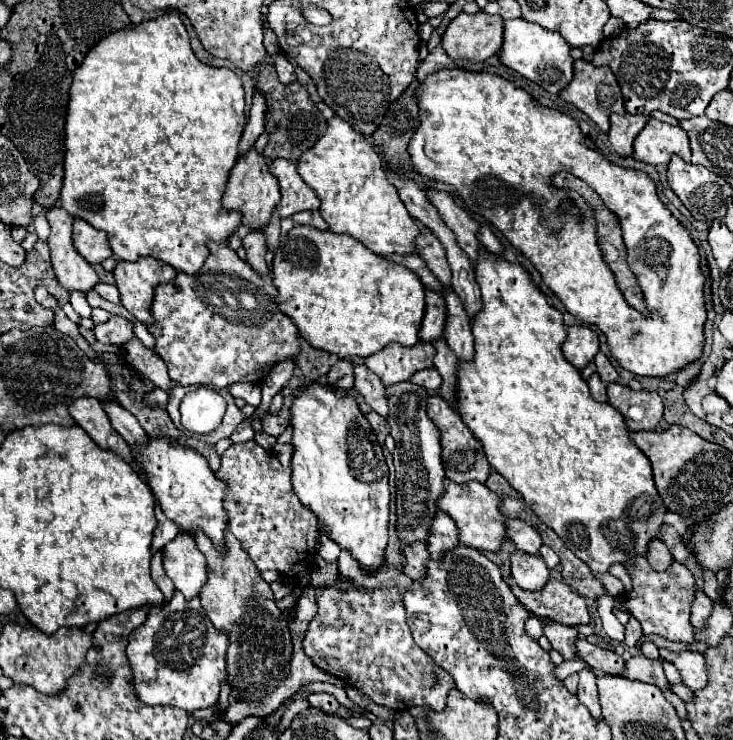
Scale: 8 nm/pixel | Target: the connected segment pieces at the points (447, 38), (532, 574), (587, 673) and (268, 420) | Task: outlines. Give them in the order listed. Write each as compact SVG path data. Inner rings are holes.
M483 11L469 15L469 13L459 13L449 27L443 33L443 49L447 51L449 57L465 57L471 61L485 61L493 55L499 53L499 49L503 47L503 19L495 17L495 15L487 15Z
M515 551L511 555L511 573L521 589L543 589L543 585L549 581L551 571L547 569L543 557Z
M583 667L579 673L579 701L591 711L593 717L601 717L601 707L599 707L599 695L597 685L597 677L595 673L591 671L591 667Z
M267 413L262 419L263 431L275 438L278 438L285 431L285 427L287 427L287 421L283 417L279 417L279 415Z

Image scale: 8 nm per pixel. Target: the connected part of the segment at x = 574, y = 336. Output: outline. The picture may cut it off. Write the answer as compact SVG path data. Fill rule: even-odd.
M587 325L569 327L567 341L563 343L563 355L571 365L583 369L587 363L593 361L597 351L599 351L599 337L591 327Z

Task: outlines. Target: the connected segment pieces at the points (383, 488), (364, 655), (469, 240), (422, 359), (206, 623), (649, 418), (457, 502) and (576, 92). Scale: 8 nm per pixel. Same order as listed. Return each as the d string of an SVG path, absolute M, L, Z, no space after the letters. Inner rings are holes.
M313 383L301 391L291 407L291 427L293 427L293 457L291 457L291 483L295 493L307 505L319 521L319 529L325 531L341 549L351 551L351 555L361 563L363 569L379 569L383 565L383 551L387 545L387 523L389 523L389 473L383 457L383 449L359 409L355 397L343 393L339 395L333 385Z
M337 577L329 587L317 587L315 597L317 615L303 635L303 651L319 669L343 679L371 701L395 711L415 705L427 705L433 711L445 709L445 697L455 689L455 681L451 673L439 669L415 645L397 587L367 589L353 585L351 579Z
M427 189L427 195L431 203L437 207L439 215L443 217L445 225L455 233L459 247L469 255L471 261L479 261L479 251L481 251L481 241L477 237L479 223L471 219L445 191L437 189Z
M419 341L413 347L403 347L399 343L391 343L375 355L365 357L365 365L373 371L383 385L397 385L401 381L409 381L421 369L433 367L435 347L431 343Z
M197 597L183 601L179 607L171 603L153 607L147 621L133 629L127 645L127 659L133 673L131 683L137 699L145 705L173 705L187 713L201 707L213 707L227 673L227 645L227 635L213 627Z
M609 383L607 395L625 417L629 431L653 431L663 419L663 399L655 391L633 391L621 383Z
M445 481L445 495L439 499L439 509L445 511L459 529L459 539L463 545L479 549L479 551L493 551L497 553L507 539L505 517L499 513L499 497L495 491L487 489L479 481L469 481L467 485L459 485L453 481Z
M585 59L575 61L575 77L559 95L567 103L575 105L585 115L589 115L599 125L599 129L605 133L609 131L609 115L611 113L625 113L623 95L621 95L619 83L615 81L615 75L611 73L611 69L609 67L595 67L593 63L585 61Z

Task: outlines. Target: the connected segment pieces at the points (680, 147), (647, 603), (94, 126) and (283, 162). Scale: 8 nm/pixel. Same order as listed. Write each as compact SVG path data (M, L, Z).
M649 117L643 131L637 135L633 149L633 157L649 165L667 167L671 155L679 155L683 161L691 159L691 145L687 141L687 133L653 117Z
M637 557L637 563L629 569L631 581L633 581L633 591L627 595L627 607L629 613L641 623L643 635L659 635L671 641L683 641L683 643L695 643L695 631L689 621L691 617L691 605L695 601L697 585L693 573L673 561L673 565L667 571L655 571L647 563L645 557Z
M163 15L153 21L145 21L141 25L135 25L135 29L125 29L111 33L103 41L99 41L91 53L87 53L83 65L75 71L73 83L71 83L71 97L67 107L67 125L65 125L65 179L61 189L61 207L71 213L73 217L85 219L93 227L101 229L109 237L109 245L113 249L113 255L119 261L137 261L141 257L157 257L171 267L175 267L181 273L195 275L205 259L209 257L209 241L225 243L231 233L235 233L241 227L243 215L239 211L227 211L221 205L221 197L225 193L225 183L229 177L231 167L237 161L237 147L239 137L245 127L245 113L243 113L243 87L241 79L227 67L209 67L201 63L191 45L189 45L189 33L185 31L185 25L177 15Z
M275 159L269 171L277 177L281 187L281 201L277 205L277 213L281 219L291 217L305 209L319 209L317 193L299 177L297 165L287 159Z

